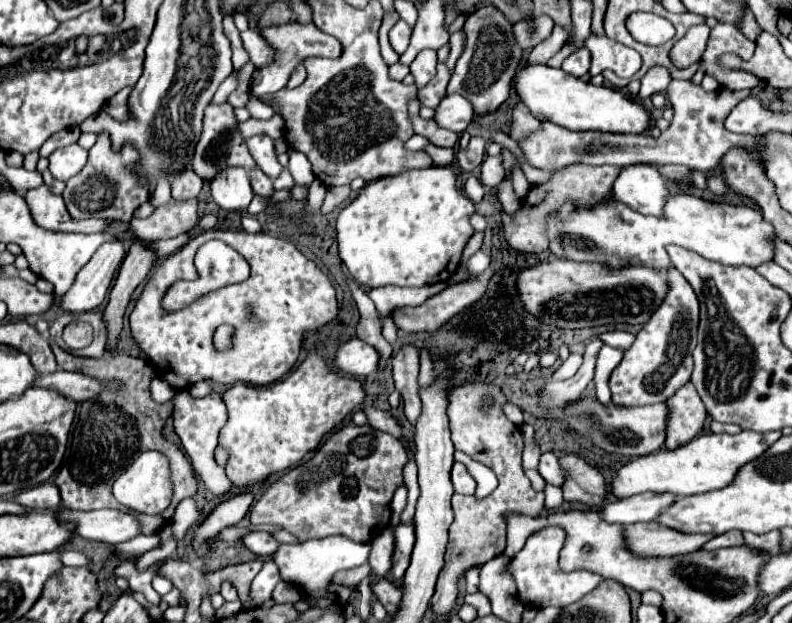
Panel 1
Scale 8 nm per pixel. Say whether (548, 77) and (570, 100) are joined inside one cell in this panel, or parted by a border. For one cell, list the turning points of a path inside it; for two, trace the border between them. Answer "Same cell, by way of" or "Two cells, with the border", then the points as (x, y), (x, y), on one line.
Same cell, by way of (553, 94)

